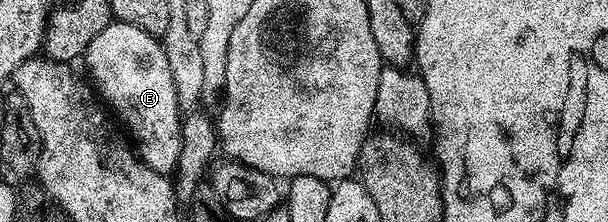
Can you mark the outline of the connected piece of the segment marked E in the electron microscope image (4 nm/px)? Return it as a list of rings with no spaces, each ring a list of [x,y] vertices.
[[[111,21],[107,29],[91,41],[83,63],[89,66],[88,78],[96,94],[114,116],[117,114],[129,126],[139,158],[155,169],[155,173],[172,176],[179,161],[183,108],[177,99],[162,40],[130,23]]]

